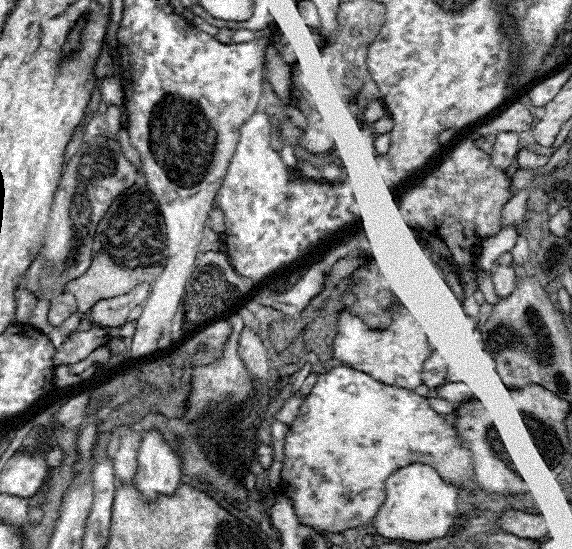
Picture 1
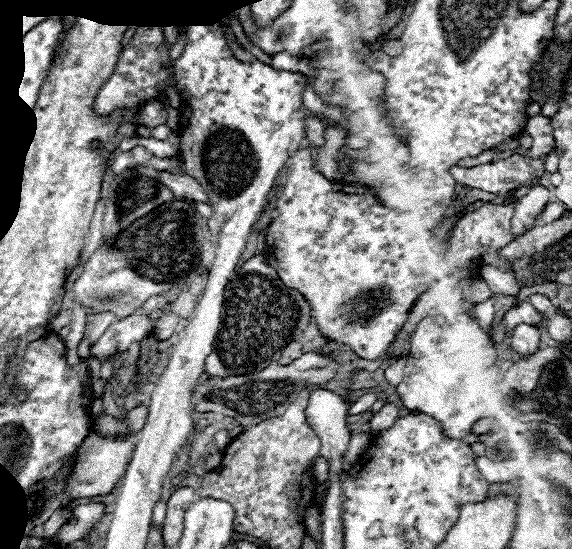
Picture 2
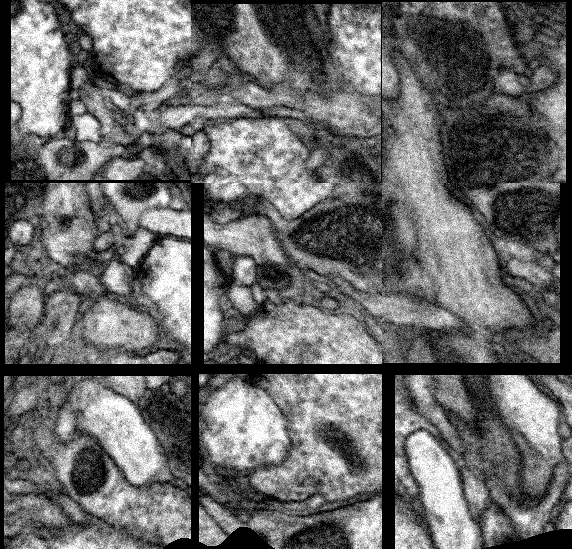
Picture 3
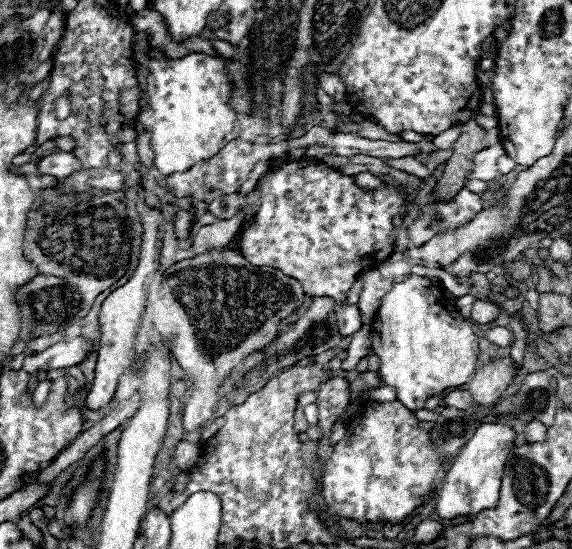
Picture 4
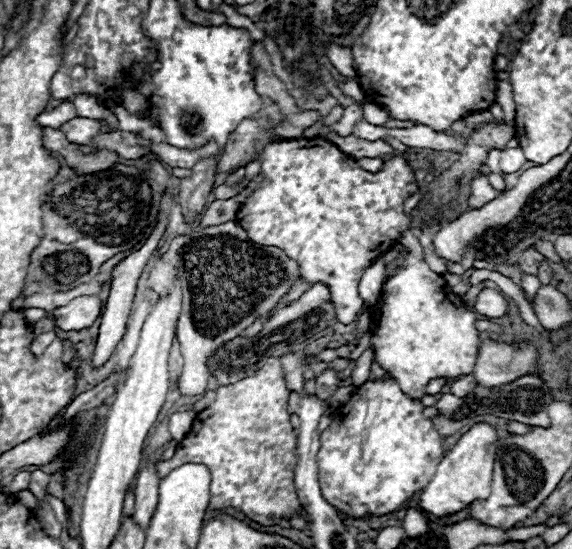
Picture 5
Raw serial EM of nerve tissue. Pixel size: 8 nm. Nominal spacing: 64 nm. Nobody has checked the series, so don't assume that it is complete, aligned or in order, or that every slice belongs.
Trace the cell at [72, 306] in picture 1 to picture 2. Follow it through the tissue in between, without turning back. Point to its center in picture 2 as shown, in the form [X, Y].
[97, 323]

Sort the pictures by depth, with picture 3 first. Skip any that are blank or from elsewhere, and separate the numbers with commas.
3, 4, 5, 2, 1

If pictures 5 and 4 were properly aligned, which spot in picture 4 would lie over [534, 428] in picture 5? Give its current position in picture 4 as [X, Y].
[540, 432]

